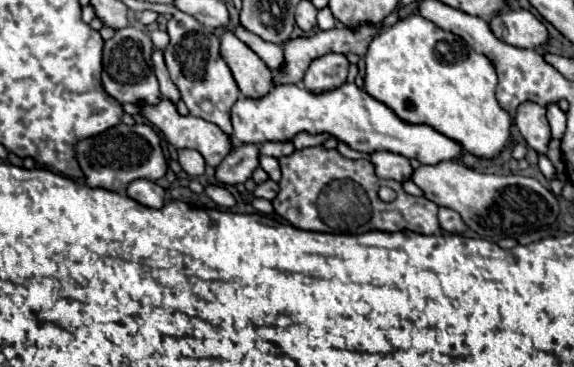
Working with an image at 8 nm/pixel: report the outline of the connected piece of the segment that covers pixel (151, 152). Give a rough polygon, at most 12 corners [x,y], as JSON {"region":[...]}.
{"region":[[118,124],[78,144],[90,188],[162,178],[162,138]]}

